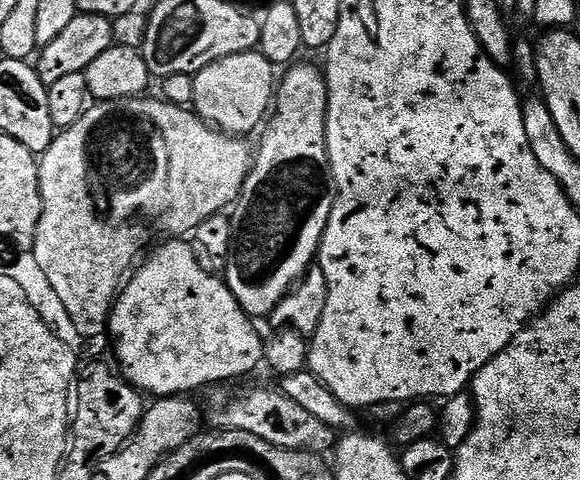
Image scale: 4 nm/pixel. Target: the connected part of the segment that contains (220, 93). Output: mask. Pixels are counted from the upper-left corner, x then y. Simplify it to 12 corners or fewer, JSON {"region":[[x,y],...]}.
{"region":[[257,50],[194,76],[193,110],[231,137],[257,132],[276,95]]}

